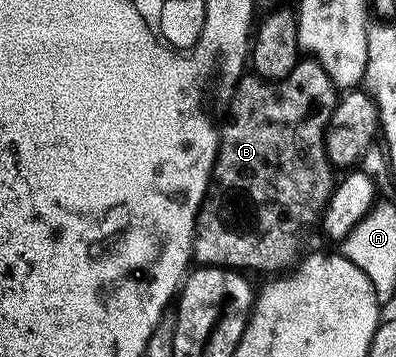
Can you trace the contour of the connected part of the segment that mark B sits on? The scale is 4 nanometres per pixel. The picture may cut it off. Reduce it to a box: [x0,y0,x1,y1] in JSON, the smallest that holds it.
[192,57,338,273]

